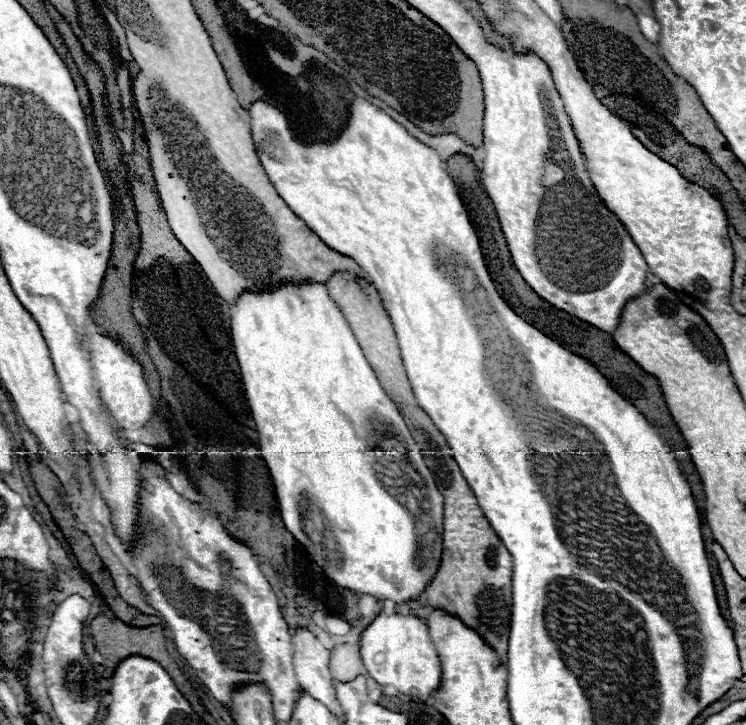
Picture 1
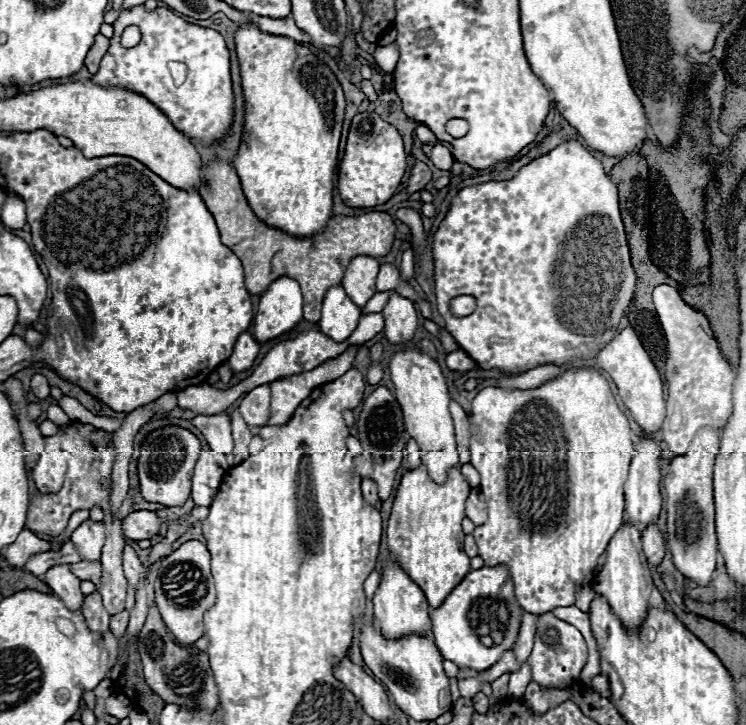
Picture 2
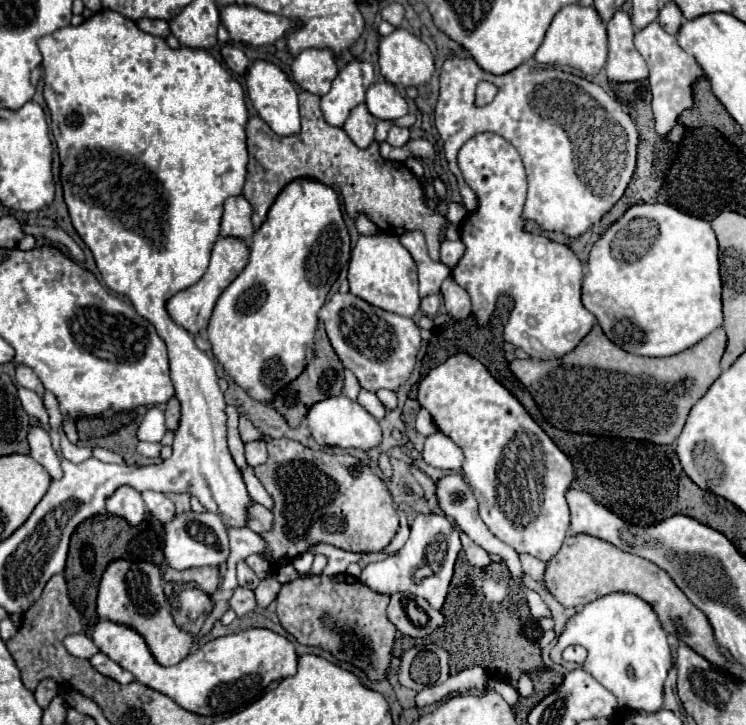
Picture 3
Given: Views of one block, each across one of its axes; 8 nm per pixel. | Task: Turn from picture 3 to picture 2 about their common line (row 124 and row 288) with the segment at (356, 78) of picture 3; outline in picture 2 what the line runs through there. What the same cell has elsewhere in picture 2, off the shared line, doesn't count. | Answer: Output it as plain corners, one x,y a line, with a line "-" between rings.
334,286
324,296
322,318
318,322
322,334
332,338
334,342
344,342
358,326
360,308
344,294
342,286

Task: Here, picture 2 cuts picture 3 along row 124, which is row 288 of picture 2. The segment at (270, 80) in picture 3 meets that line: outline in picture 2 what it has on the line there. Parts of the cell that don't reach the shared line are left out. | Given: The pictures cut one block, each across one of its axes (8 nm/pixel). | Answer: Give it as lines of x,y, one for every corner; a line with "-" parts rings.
278,278
260,298
254,316
254,338
264,344
292,332
302,320
302,294
292,278

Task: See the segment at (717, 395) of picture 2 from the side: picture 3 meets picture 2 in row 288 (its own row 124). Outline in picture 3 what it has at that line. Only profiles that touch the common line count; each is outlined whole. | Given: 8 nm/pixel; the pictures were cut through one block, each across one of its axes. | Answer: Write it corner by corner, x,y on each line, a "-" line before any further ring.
658,22
648,24
646,28
638,30
634,36
636,50
642,54
642,58
648,62
650,68
650,92
652,92
652,112
654,112
654,130
658,136
666,136
674,124
680,112
692,108
692,84
702,76
702,68
696,62
696,58
688,52
684,52
678,46
676,36
670,36
660,28

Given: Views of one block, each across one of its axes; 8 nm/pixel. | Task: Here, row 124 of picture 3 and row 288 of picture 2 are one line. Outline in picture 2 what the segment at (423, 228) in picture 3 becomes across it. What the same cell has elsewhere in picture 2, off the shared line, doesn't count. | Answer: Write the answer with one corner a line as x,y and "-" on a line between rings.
214,158
208,166
204,166
204,186
198,188
198,194
206,202
208,210
214,214
218,230
222,234
222,244
226,244
244,264
246,288
250,294
262,296
268,286
288,276
296,280
304,294
304,318
314,324
320,320
320,308
326,292
334,286
342,284
344,272
356,256
382,258
392,250
392,242
396,236
396,224
386,212
368,212
362,216
332,216
324,232
312,238
292,238
280,230
272,230
260,222
240,188
240,180
232,166

